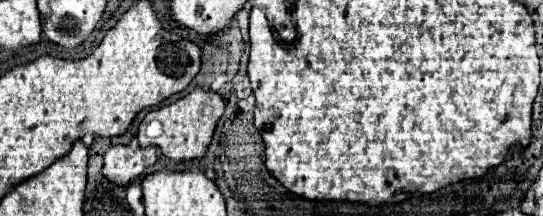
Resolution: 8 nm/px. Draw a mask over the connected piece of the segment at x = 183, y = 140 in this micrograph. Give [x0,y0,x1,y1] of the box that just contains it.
[137,87,225,161]

